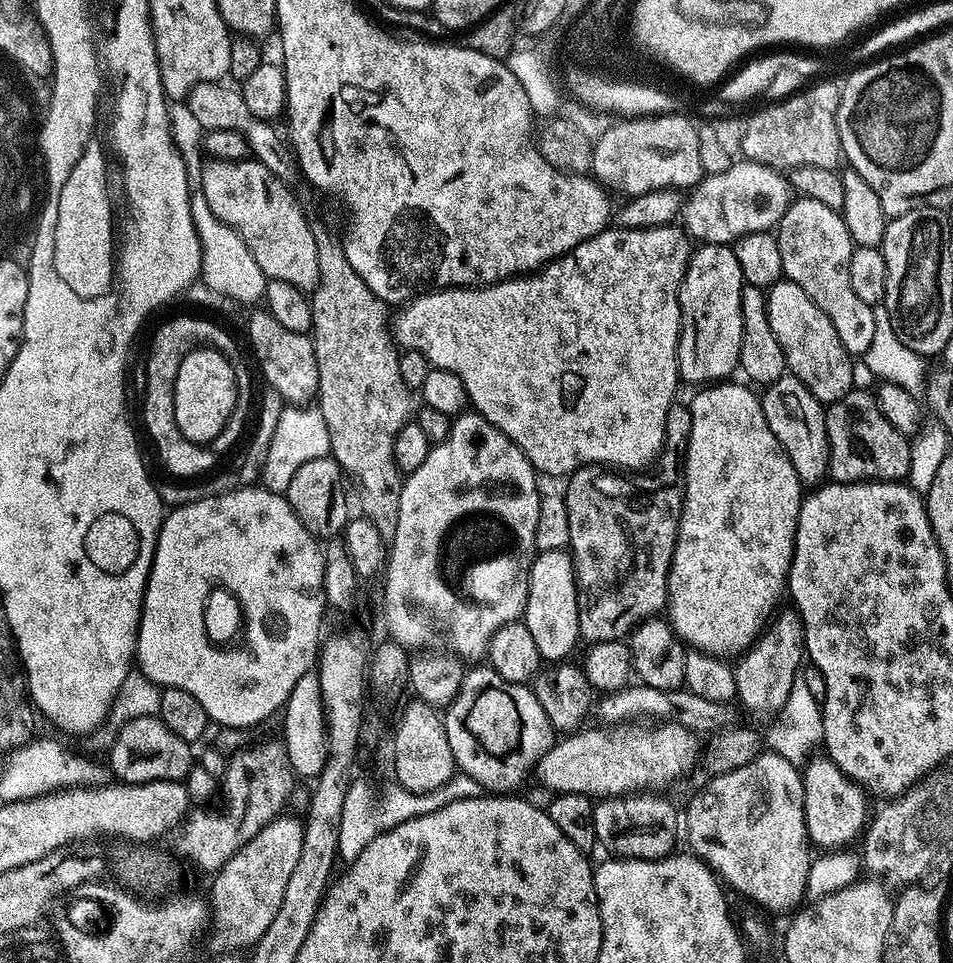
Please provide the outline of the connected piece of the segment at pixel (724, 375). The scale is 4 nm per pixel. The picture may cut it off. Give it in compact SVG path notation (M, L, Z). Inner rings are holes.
M701 243L688 260L686 274L680 283L680 341L676 361L680 367L680 380L695 386L711 386L724 382L740 363L742 346L742 294L744 293L742 270L738 266L735 247L726 244Z

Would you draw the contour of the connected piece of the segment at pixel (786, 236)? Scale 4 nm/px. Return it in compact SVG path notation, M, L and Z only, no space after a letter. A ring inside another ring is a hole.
M801 196L789 203L774 235L782 253L783 279L794 281L810 294L810 298L814 298L818 310L834 322L838 339L852 357L867 357L870 342L874 342L874 307L854 294L854 285L850 282L850 258L854 245L843 215L830 210L830 206L823 202Z

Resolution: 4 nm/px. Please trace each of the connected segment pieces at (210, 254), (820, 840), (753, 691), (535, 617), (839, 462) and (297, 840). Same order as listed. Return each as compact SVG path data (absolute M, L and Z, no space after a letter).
M196 190L192 193L192 217L196 226L196 233L200 238L200 249L202 250L202 263L200 264L200 276L202 284L212 292L225 296L228 300L237 300L240 304L255 305L264 299L264 288L268 285L268 277L264 275L262 266L254 262L254 254L242 242L242 238L233 228L226 226L210 210L210 202L206 200L206 194Z
M816 754L803 765L804 817L808 827L808 838L820 850L840 850L852 839L865 831L869 819L868 800L865 789L830 759L827 754Z
M795 607L788 609L777 618L772 630L765 631L751 648L747 649L734 664L736 673L736 697L741 706L761 722L777 716L786 706L786 698L790 695L790 686L794 686L794 678L801 675L800 663L805 663L804 623Z
M550 550L540 552L533 559L532 568L528 572L528 601L524 607L522 617L524 623L534 637L538 645L538 654L544 662L564 662L569 659L572 647L576 640L581 639L580 627L578 626L578 598L576 597L576 572L572 568L572 557L564 550Z
M853 390L848 392L846 398L827 405L824 417L828 435L828 476L835 483L851 484L870 480L900 482L907 477L910 470L910 450L912 449L909 437L905 433L899 432L894 426L890 426L890 422L886 422L886 414L882 414L876 397L871 391Z
M281 814L270 821L211 877L211 911L218 916L221 930L236 944L255 945L270 930L270 922L274 922L278 906L282 906L290 874L294 874L294 866L302 855L305 823L300 816L288 815Z

